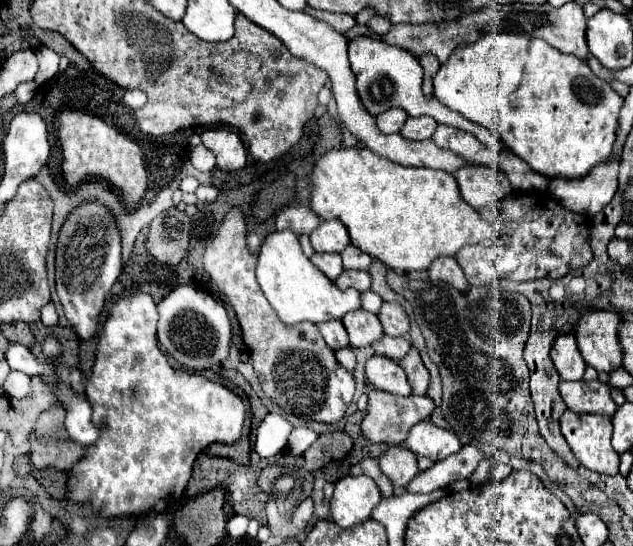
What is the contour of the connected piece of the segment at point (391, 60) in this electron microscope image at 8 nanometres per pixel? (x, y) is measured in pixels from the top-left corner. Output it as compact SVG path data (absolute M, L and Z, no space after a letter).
M357 35L349 41L349 63L351 63L351 69L357 77L357 93L363 99L363 105L371 115L379 115L379 113L383 113L391 107L401 107L411 117L431 115L439 123L447 123L447 125L465 129L465 131L473 133L481 143L489 145L493 151L503 147L503 141L497 135L493 135L489 129L467 121L459 113L455 113L455 111L447 109L445 105L441 105L437 99L427 99L423 95L423 91L421 91L423 67L419 65L419 59L413 57L409 51L387 45L385 41L379 41L371 35Z

